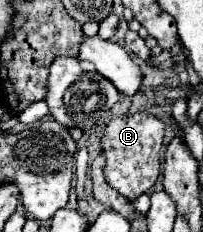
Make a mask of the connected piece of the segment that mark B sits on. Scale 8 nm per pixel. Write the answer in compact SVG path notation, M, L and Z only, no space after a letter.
M135 112L125 116L111 116L101 134L101 150L105 154L105 182L121 192L127 200L135 200L153 188L159 178L159 154L165 138L165 124L151 112Z

